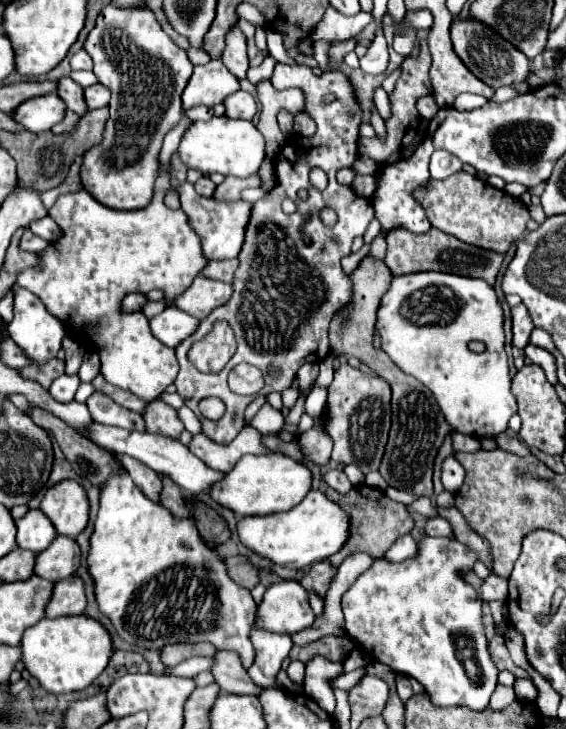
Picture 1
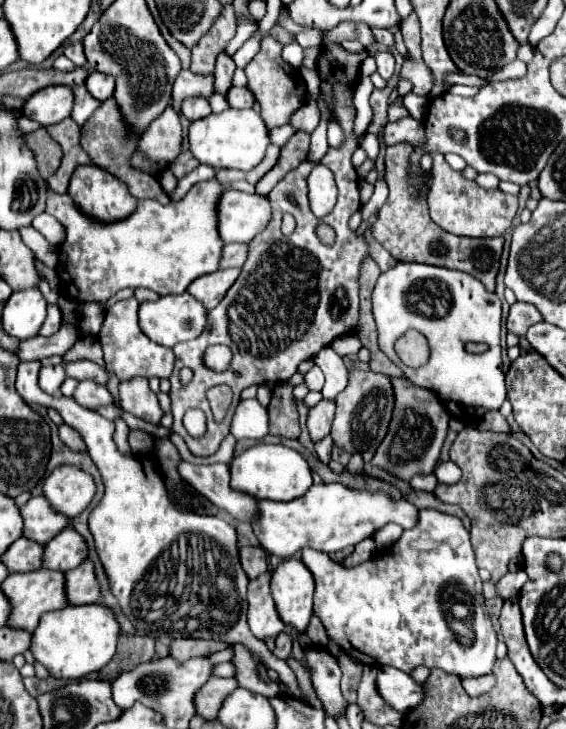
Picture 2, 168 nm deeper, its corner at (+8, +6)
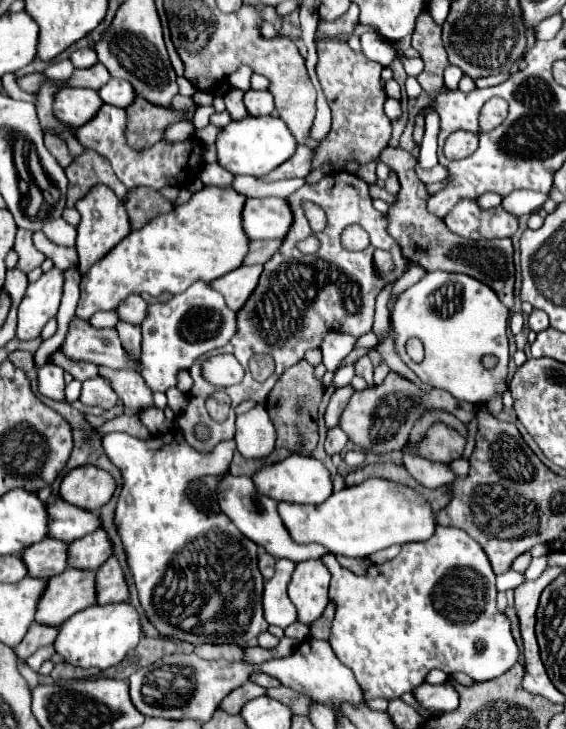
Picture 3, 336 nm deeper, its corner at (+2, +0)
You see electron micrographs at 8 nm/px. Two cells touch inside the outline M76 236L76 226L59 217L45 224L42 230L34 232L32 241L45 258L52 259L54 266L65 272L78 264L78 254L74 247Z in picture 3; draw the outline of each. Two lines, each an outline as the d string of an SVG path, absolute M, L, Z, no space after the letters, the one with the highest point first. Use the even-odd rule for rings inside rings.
M62 217L49 221L49 223L45 224L42 231L56 245L73 247L76 243L76 226L70 225Z
M42 230L36 231L32 234L32 241L35 248L45 256L52 259L54 266L58 269L66 271L66 269L71 269L76 267L78 264L78 254L76 247L65 247L56 245L43 233Z

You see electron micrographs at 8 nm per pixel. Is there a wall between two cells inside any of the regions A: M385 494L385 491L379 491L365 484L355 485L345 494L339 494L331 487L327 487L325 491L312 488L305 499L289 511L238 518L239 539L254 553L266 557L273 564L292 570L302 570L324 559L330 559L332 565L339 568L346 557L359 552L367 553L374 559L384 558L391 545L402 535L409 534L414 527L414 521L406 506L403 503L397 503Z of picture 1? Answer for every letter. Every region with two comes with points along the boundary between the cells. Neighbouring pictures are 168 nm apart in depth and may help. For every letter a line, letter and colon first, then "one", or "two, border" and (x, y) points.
A: two, border (325, 491), (328, 497), (347, 511), (349, 518), (349, 538), (345, 546), (329, 558)

